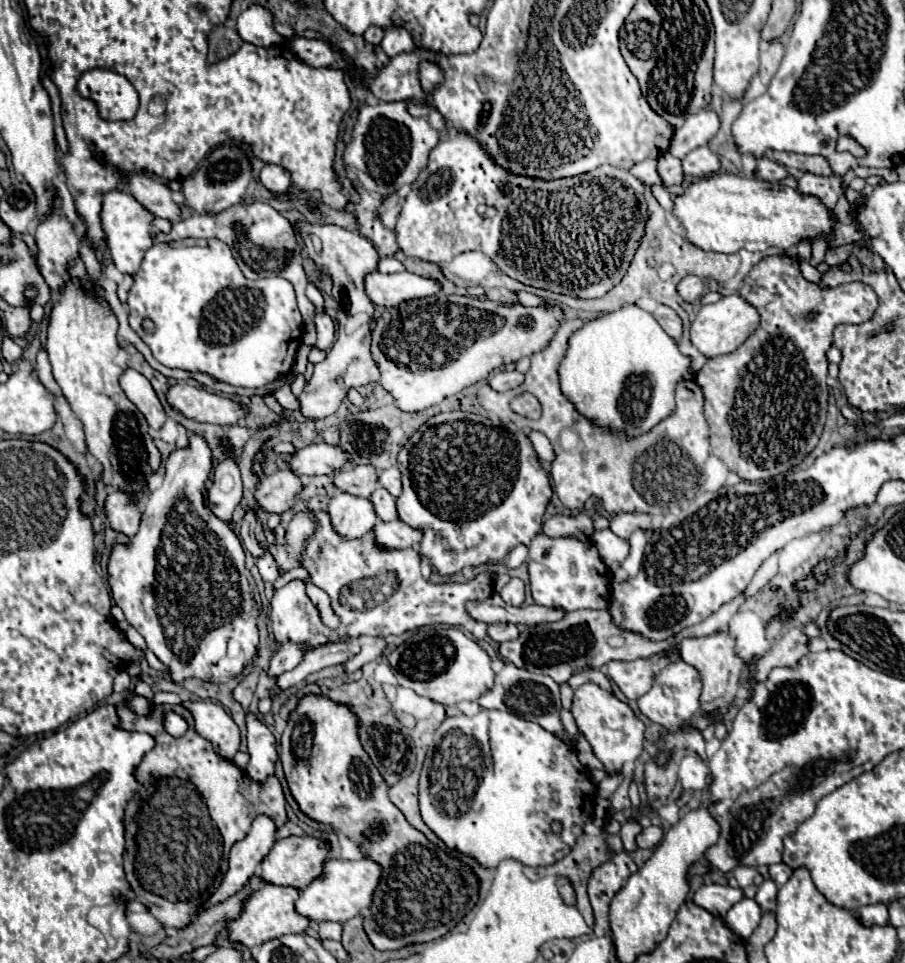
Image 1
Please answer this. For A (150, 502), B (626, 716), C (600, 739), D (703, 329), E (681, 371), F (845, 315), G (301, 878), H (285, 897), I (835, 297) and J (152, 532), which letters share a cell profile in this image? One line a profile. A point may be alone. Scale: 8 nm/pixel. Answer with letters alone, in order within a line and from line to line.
A J
B C
D
E
F I
G
H

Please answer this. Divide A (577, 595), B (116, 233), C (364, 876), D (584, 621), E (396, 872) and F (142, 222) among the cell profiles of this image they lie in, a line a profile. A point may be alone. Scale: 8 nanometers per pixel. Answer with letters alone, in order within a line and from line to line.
A
B F
C
D
E

